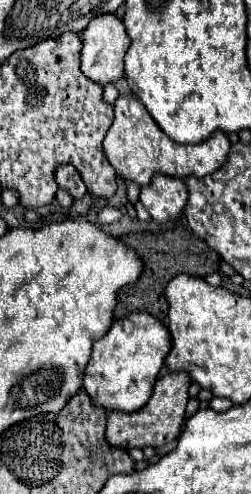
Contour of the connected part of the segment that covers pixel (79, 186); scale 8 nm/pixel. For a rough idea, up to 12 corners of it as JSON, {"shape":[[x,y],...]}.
{"shape":[[61,164],[55,180],[73,198],[83,198],[85,184],[71,164]]}

